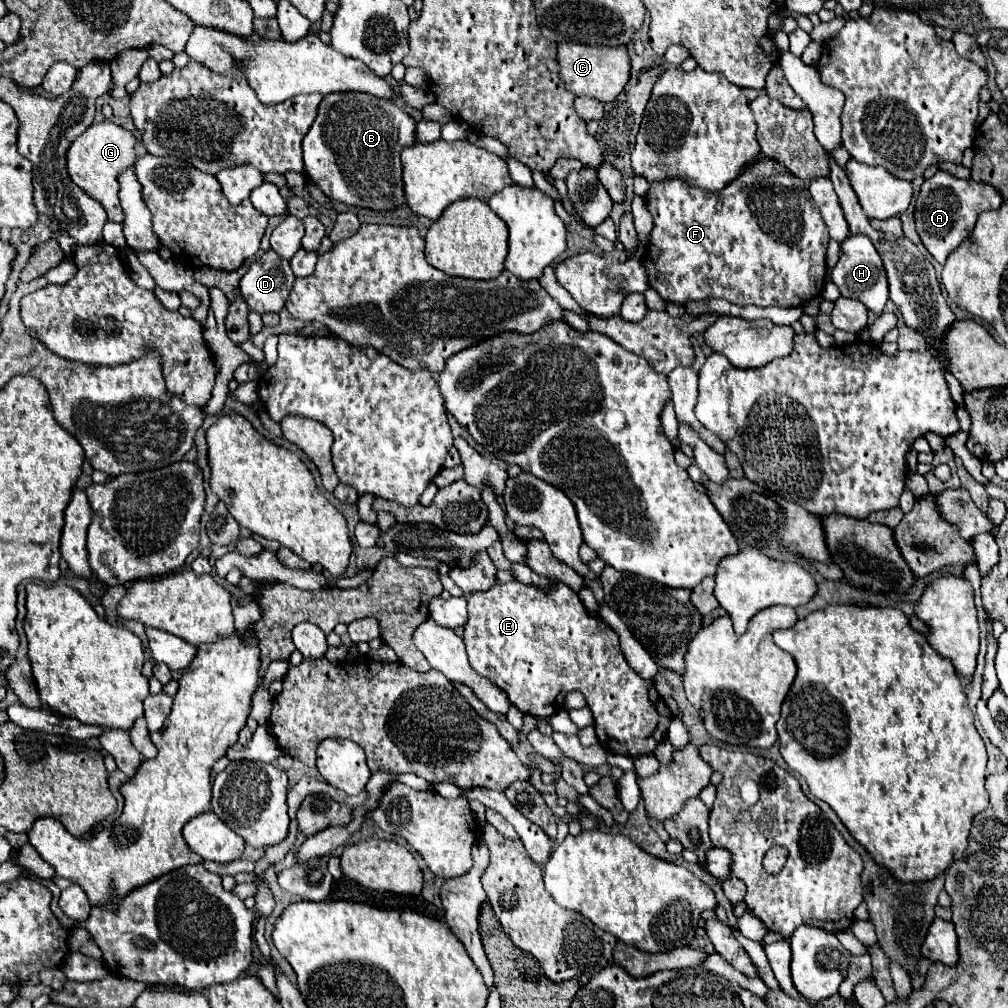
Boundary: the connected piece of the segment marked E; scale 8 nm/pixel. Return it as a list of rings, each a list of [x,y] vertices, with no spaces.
[[[512,580],[508,584],[496,584],[484,594],[472,594],[468,598],[464,646],[470,666],[500,686],[508,694],[510,702],[524,714],[548,718],[562,708],[562,700],[568,692],[580,690],[588,702],[588,708],[594,712],[594,728],[600,744],[614,754],[628,758],[652,754],[666,738],[668,724],[674,718],[658,696],[654,684],[642,680],[628,666],[618,646],[616,632],[606,626],[602,618],[592,616],[582,606],[578,594],[564,584],[554,584],[550,590],[542,590],[538,586],[526,586]]]

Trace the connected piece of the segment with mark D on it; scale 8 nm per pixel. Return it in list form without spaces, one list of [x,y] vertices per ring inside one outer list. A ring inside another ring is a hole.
[[[266,250],[260,260],[252,262],[240,278],[240,294],[248,308],[258,314],[280,312],[292,290],[294,274],[288,260],[278,258],[274,250]]]

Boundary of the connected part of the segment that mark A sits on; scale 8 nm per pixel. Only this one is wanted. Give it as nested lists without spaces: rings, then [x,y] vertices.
[[[938,170],[932,178],[924,180],[920,196],[916,200],[916,230],[922,238],[922,244],[926,250],[934,256],[936,262],[944,264],[948,254],[954,250],[956,244],[960,244],[964,238],[968,238],[972,226],[976,224],[976,218],[984,210],[996,210],[1002,206],[1002,196],[996,192],[994,186],[976,182],[976,180],[960,180],[944,170]]]

